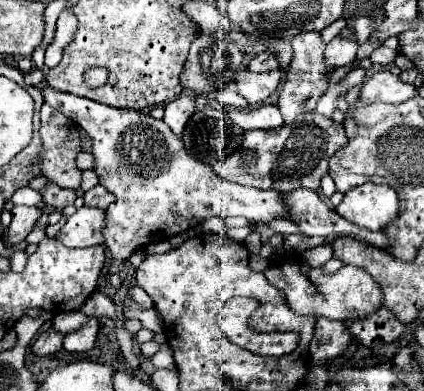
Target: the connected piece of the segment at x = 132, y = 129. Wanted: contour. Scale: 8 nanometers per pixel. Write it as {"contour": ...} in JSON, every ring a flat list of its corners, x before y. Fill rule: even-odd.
{"contour":[[52,87,42,89,42,97,44,103,76,121,94,141,94,171,98,173,100,183,116,195,116,201,106,209,104,231,104,245,112,259,128,259,138,247,142,249,148,243,170,239,188,227,196,227,210,215,242,215,254,223,290,219,288,203,280,191,242,187,222,179,210,165,192,159,186,153,184,143,172,135,164,121,142,111,106,107,86,97,54,91]]}

